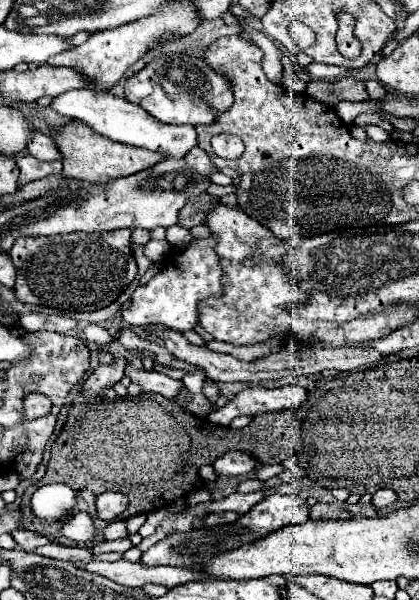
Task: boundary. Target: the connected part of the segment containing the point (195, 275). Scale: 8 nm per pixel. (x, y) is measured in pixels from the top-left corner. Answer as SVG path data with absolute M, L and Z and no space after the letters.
M207 237L207 239L193 239L187 249L175 251L167 257L167 261L163 263L163 271L157 273L147 285L139 285L133 295L131 295L131 307L129 309L121 309L121 317L127 323L163 323L171 329L177 331L191 331L195 325L199 325L199 303L209 299L209 297L217 297L223 293L223 269L221 269L221 261L219 255L215 253L215 237Z

